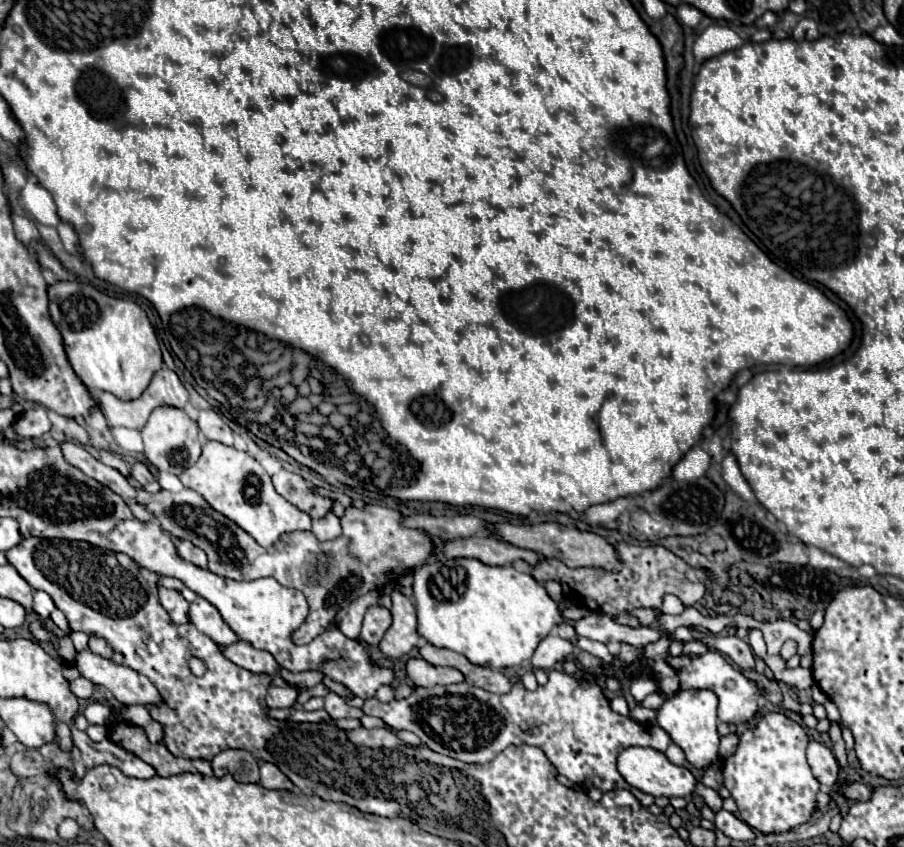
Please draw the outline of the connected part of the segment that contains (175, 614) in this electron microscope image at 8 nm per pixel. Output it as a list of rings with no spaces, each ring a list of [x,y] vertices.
[[[160,587],[160,603],[168,611],[172,623],[176,623],[176,625],[188,623],[188,609],[190,609],[190,605],[178,591],[170,591],[166,587]]]

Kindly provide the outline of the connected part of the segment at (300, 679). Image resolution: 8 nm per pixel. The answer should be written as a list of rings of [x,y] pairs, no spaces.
[[[282,669],[282,679],[284,681],[288,681],[288,683],[298,683],[298,685],[302,685],[302,687],[306,687],[306,689],[312,689],[314,685],[318,685],[322,679],[320,679],[320,671],[302,671],[302,673],[290,673],[290,671],[286,671],[286,669]]]

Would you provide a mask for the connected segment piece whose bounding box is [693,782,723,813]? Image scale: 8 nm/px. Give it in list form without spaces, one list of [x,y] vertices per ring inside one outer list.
[[[698,782],[696,784],[696,789],[694,789],[694,793],[703,798],[704,802],[715,812],[717,813],[722,809],[723,800],[719,796],[717,791],[702,785],[702,783]]]

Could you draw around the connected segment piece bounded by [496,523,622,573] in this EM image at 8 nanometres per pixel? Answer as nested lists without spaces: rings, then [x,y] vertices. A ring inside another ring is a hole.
[[[502,523],[496,525],[496,533],[522,549],[532,549],[540,555],[544,555],[546,559],[560,559],[564,561],[568,567],[600,567],[606,571],[620,571],[622,563],[616,555],[616,549],[612,543],[608,543],[604,537],[590,533],[590,531],[580,531],[576,527],[566,527],[560,523],[538,523],[538,525],[510,525],[510,523]]]

